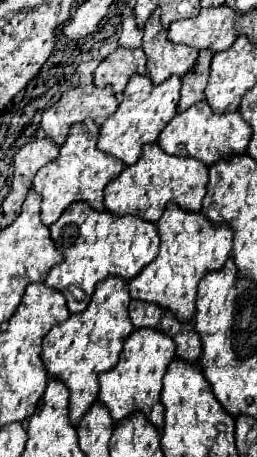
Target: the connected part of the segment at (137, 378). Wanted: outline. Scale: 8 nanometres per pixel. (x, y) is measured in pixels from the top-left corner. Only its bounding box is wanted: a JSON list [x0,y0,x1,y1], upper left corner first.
[99,329,175,429]

